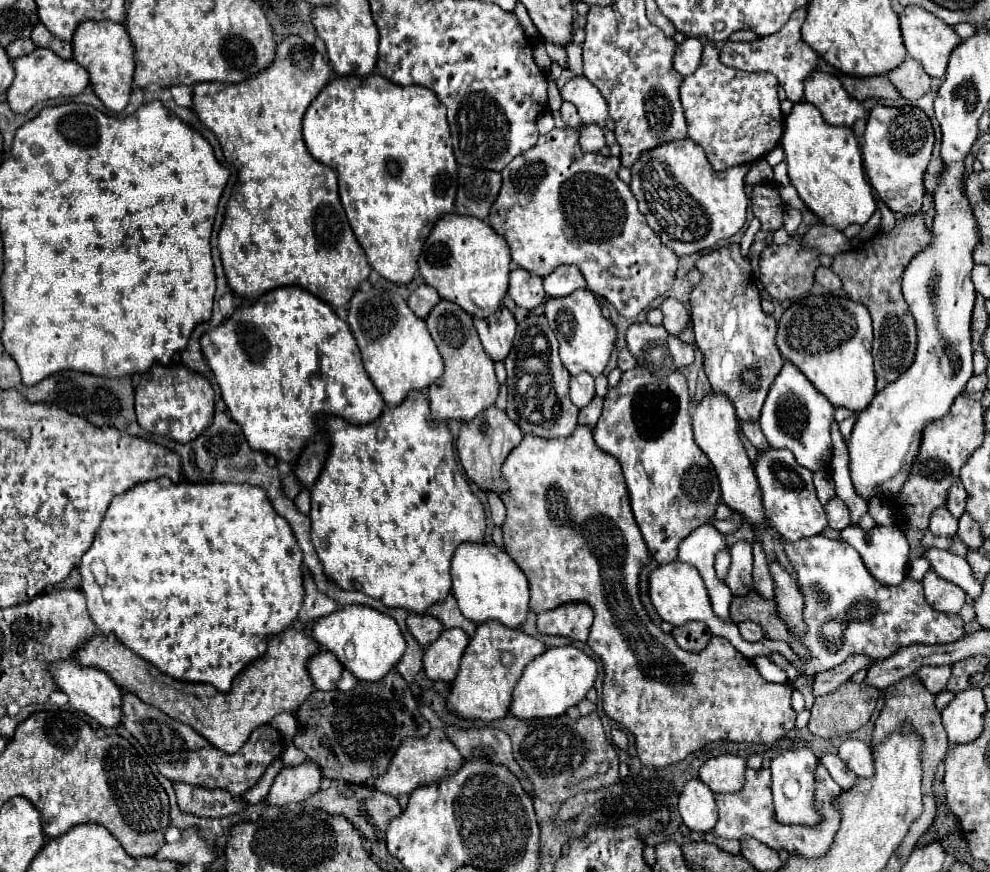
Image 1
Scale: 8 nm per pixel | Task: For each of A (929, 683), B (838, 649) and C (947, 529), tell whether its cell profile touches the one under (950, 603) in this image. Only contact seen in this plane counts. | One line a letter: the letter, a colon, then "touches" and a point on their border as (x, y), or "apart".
A: apart
B: touches (931, 605)
C: apart

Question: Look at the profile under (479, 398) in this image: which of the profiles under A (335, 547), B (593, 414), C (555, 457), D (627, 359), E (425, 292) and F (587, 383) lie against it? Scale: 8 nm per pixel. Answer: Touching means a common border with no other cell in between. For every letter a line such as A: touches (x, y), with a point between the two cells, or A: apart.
A: touches (429, 408)
B: apart
C: apart
D: apart
E: touches (431, 308)
F: apart

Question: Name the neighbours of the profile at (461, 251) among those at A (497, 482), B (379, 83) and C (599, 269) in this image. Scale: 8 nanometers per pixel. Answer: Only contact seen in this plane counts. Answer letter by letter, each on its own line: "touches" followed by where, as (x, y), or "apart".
A: apart
B: touches (426, 237)
C: touches (503, 237)

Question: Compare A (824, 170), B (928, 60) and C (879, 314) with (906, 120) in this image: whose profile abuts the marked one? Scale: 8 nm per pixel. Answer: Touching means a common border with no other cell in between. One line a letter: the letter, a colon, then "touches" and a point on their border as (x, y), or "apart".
A: touches (865, 174)
B: apart
C: touches (910, 213)

